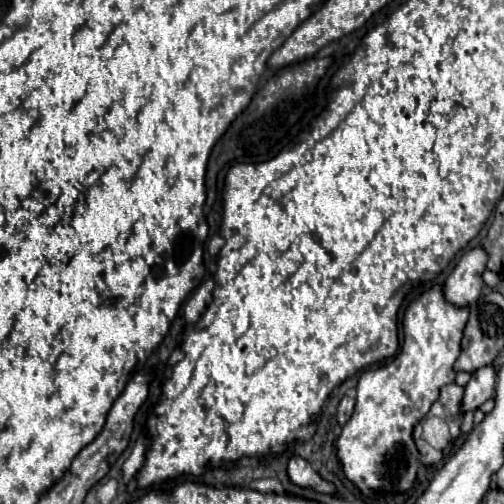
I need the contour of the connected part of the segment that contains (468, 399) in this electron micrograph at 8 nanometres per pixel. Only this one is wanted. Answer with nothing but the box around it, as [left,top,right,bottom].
[462,366,496,412]

